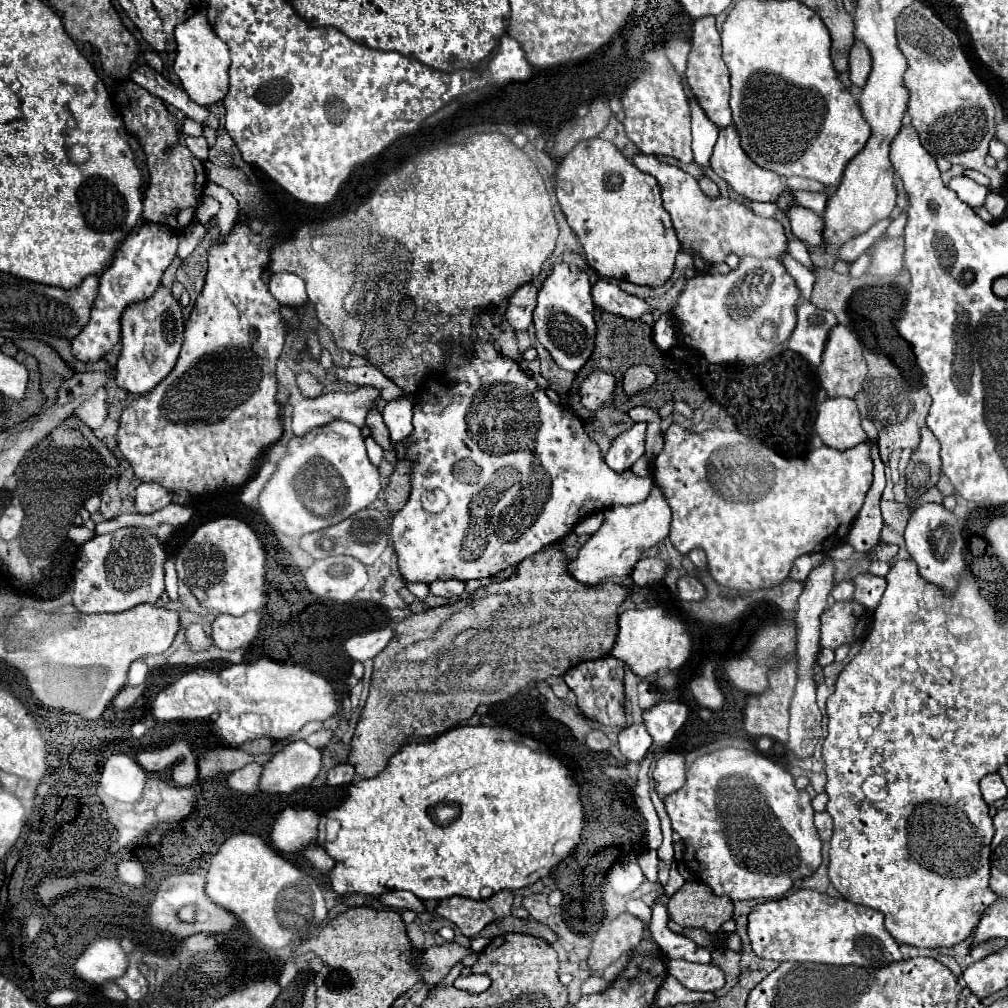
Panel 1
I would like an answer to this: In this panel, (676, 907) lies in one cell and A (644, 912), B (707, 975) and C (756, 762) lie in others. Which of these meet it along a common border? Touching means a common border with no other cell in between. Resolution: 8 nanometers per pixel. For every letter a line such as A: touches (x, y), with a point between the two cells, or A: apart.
A: apart
B: apart
C: touches (714, 892)

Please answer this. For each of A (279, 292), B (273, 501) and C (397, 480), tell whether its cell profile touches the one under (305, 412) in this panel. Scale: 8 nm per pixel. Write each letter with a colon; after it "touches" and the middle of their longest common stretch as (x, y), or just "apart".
A: apart
B: touches (329, 423)
C: apart

